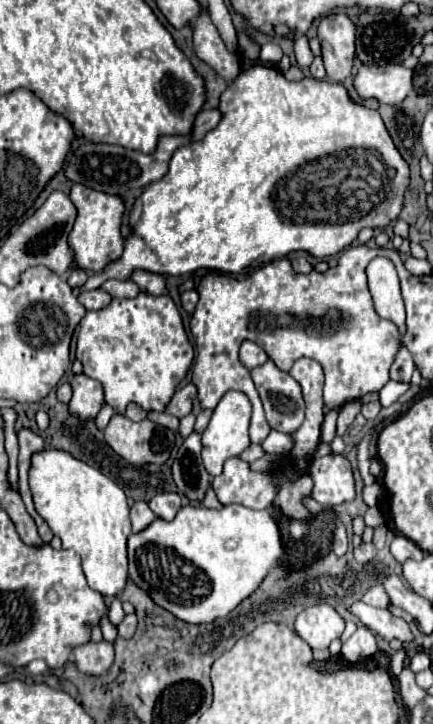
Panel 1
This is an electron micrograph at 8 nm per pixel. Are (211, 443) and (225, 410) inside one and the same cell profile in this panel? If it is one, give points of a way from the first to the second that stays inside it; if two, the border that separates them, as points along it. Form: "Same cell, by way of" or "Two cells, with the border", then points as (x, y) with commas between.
Same cell, by way of (218, 442)

